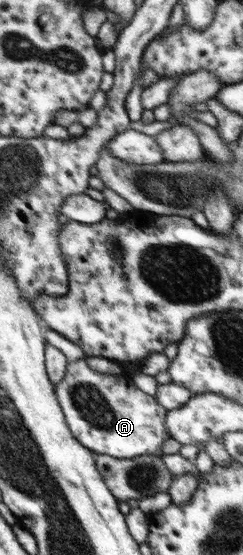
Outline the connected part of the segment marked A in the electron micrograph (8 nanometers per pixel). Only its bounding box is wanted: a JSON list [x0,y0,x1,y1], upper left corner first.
[57,358,166,459]

